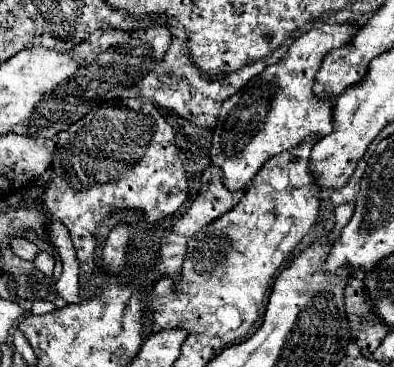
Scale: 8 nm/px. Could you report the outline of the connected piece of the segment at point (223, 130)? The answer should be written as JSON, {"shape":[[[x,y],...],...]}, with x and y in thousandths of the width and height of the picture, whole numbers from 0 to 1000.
{"shape":[[[896,54],[779,82],[734,125],[703,174],[678,180],[647,218],[566,278],[551,343],[541,349],[546,365],[530,420],[536,441],[566,463],[571,507],[586,523],[627,512],[688,425],[754,398],[779,371],[830,371],[845,354],[845,272],[810,272],[799,262],[799,207],[830,142],[891,120],[911,71],[916,65]]]}

